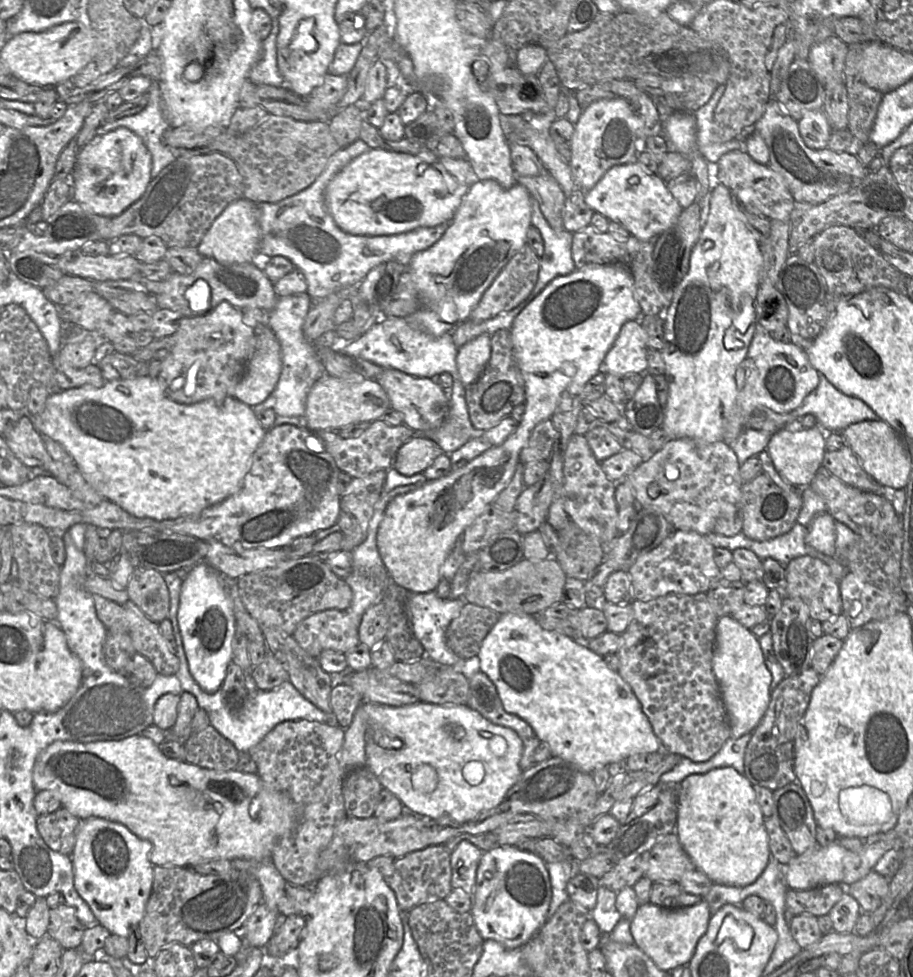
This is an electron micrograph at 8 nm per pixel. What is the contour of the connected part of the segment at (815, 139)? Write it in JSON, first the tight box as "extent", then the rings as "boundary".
{"extent":[798,110,833,149],"boundary":[[[823,110],[807,111],[798,121],[799,132],[806,146],[826,149],[833,132]]]}

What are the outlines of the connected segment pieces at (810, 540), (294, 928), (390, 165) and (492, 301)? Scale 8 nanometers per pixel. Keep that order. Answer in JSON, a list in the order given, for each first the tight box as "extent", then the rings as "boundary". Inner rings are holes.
[{"extent":[805,513,835,556],"boundary":[[[828,513],[818,514],[807,527],[805,542],[818,552],[835,556],[835,520]]]},{"extent":[263,914,305,958],"boundary":[[[292,914],[282,917],[276,930],[263,950],[271,958],[280,958],[299,945],[301,931],[305,927],[305,917]]]},{"extent":[325,149,480,235],"boundary":[[[368,149],[345,165],[329,182],[325,190],[325,203],[337,226],[344,232],[352,235],[394,235],[414,230],[419,227],[433,227],[442,223],[451,222],[458,210],[462,199],[468,193],[470,187],[480,181],[467,159],[453,159],[437,157],[434,163],[428,164],[425,158],[416,154],[393,152],[384,149]]]},{"extent":[470,244,541,321],"boundary":[[[525,244],[482,295],[470,314],[470,321],[484,321],[515,309],[533,291],[541,258]]]}]

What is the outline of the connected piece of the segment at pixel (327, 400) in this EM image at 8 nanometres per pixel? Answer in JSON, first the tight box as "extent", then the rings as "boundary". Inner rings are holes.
{"extent":[304,374,390,431],"boundary":[[[324,374],[308,394],[304,424],[314,431],[337,431],[349,425],[380,420],[390,408],[388,396],[377,380],[350,381]]]}

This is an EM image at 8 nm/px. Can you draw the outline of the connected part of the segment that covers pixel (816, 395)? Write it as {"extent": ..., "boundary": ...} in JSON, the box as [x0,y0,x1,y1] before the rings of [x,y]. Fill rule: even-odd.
{"extent":[786,375,880,432],"boundary":[[[820,375],[817,388],[815,388],[796,409],[786,414],[792,414],[796,419],[800,419],[807,414],[812,414],[817,418],[819,427],[825,432],[841,432],[855,423],[880,420],[877,414],[864,401],[842,393],[823,375]]]}

